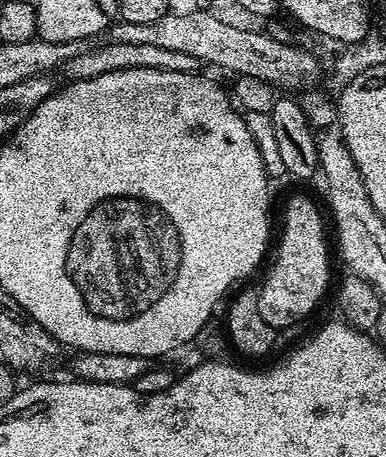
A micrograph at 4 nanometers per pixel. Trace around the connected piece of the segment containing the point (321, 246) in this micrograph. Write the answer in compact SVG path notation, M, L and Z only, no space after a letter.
M294 194L291 196L290 199L286 202L286 211L282 214L282 235L277 235L276 238L276 246L278 242L278 251L274 254L274 263L270 266L270 271L266 274L266 279L262 282L262 287L259 290L256 290L256 297L258 300L258 311L260 312L260 316L262 319L266 321L266 323L273 328L275 331L281 332L285 326L294 326L297 322L302 322L305 320L306 317L309 316L310 313L313 312L314 309L317 308L318 305L322 302L322 297L326 294L326 289L330 286L330 254L332 258L332 250L326 247L326 230L328 234L328 226L322 223L322 214L318 211L318 206L316 203L313 202L310 198L305 198L302 194Z

